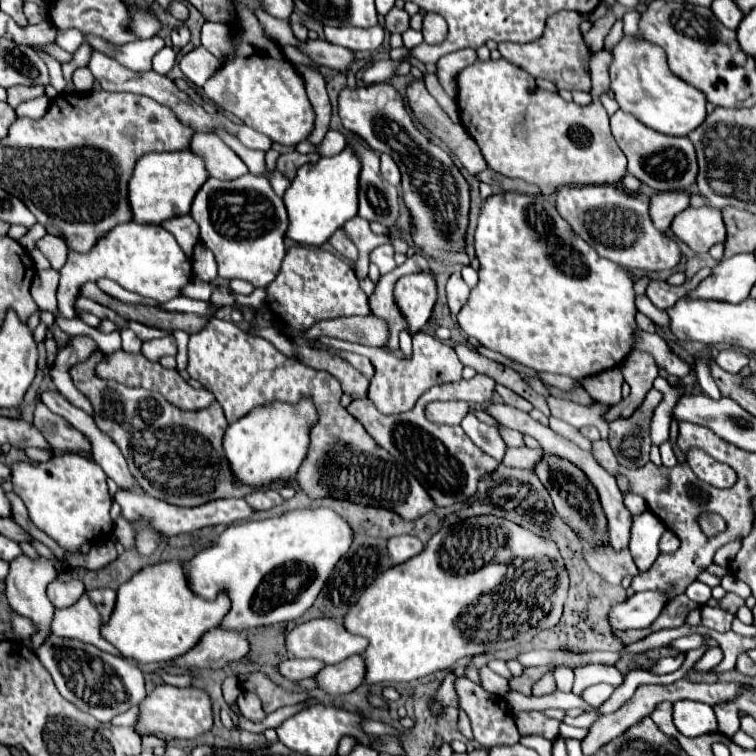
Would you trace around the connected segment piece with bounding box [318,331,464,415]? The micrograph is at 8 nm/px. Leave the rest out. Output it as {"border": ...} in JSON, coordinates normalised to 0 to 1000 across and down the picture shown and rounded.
{"border":[[[550,440],[545,454],[548,454],[548,470],[545,475],[532,475],[524,472],[521,467],[513,467],[508,462],[492,462],[492,459],[479,459],[471,454],[458,454],[450,448],[434,448],[434,446],[423,446],[421,451],[426,451],[429,456],[444,459],[444,462],[455,462],[455,464],[468,464],[476,467],[481,472],[487,472],[497,488],[497,496],[489,504],[489,515],[487,515],[487,525],[489,530],[497,536],[497,541],[508,549],[526,549],[534,546],[540,541],[548,538],[548,533],[553,530],[553,525],[558,520],[563,520],[569,512],[574,509],[585,509],[585,507],[595,507],[598,501],[611,501],[611,480],[606,475],[606,470],[601,467],[601,462],[593,454],[585,454],[582,448],[577,448],[569,440]]]}

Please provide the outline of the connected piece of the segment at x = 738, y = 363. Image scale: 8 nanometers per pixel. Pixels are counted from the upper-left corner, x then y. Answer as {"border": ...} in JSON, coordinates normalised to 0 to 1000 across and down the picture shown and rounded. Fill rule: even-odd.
{"border":[[[960,462],[960,464],[952,464],[952,467],[950,467],[947,480],[950,480],[958,491],[963,491],[963,493],[976,493],[981,485],[989,483],[989,472],[987,472],[981,464]]]}

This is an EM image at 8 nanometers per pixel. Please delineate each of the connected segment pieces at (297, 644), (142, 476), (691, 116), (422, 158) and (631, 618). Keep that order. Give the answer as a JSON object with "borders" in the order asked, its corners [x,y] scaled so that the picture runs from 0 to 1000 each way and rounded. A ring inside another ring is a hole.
{"borders":[[[[423,816],[392,827],[378,843],[378,858],[397,872],[421,872],[431,880],[450,877],[466,866],[476,866],[487,848],[474,840],[463,840],[452,824]]],[[[127,462],[114,478],[101,480],[93,488],[98,509],[119,528],[127,544],[130,562],[143,573],[172,615],[172,626],[188,642],[190,652],[241,671],[262,671],[291,657],[325,657],[331,647],[312,647],[310,631],[302,620],[302,610],[294,597],[294,575],[302,557],[291,533],[280,533],[272,541],[243,544],[220,530],[206,517],[167,515],[151,504],[132,504],[124,496],[124,480],[132,480],[140,470]]],[[[825,49],[810,65],[810,73],[812,81],[807,89],[807,115],[815,123],[815,134],[823,147],[839,152],[854,168],[889,181],[905,181],[929,165],[934,157],[937,131],[926,118],[918,118],[884,91],[878,65],[852,52]]],[[[513,110],[452,118],[447,128],[452,165],[479,181],[497,202],[513,202],[532,229],[532,263],[542,282],[542,313],[571,345],[587,353],[619,351],[616,306],[622,282],[622,245],[593,200],[574,192],[548,163],[532,126]]],[[[849,782],[831,790],[831,795],[815,800],[807,811],[807,824],[817,835],[828,832],[852,832],[860,829],[862,821],[876,811],[884,798],[886,784],[876,782]]]]}

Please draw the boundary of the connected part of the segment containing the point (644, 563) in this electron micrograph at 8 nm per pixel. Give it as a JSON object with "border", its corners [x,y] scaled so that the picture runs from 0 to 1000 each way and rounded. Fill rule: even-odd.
{"border":[[[860,676],[836,681],[836,700],[833,700],[833,731],[844,755],[852,755],[862,747],[870,737],[870,716],[881,702],[878,692]]]}

